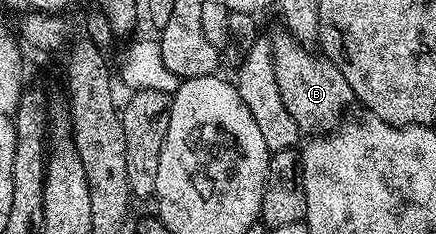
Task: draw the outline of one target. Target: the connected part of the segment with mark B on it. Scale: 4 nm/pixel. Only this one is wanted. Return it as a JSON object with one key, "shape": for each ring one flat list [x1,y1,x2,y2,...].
{"shape":[[278,31,278,35,271,39,273,64,275,81,279,84,279,97,283,97,287,113,295,117,295,125,306,136,316,137,334,130,346,118,345,110,354,106,351,85,347,85,343,73,339,73,339,69,330,59,316,50,306,49,288,31]]}

